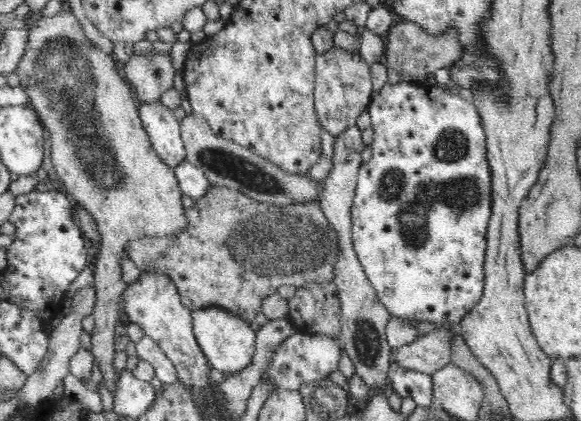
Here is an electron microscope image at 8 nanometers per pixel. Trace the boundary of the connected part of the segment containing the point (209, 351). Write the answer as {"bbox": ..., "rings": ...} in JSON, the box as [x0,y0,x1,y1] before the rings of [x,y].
{"bbox":[191,308,255,376],"rings":[[[205,308],[192,312],[191,316],[196,340],[206,359],[210,360],[211,368],[216,368],[229,376],[244,371],[253,363],[255,333],[250,324],[232,312],[224,311],[223,308]]]}

